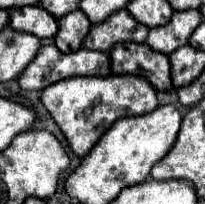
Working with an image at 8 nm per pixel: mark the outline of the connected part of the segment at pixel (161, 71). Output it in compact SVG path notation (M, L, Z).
M120 43L110 51L112 73L130 73L148 79L158 91L172 91L170 61L146 43Z

